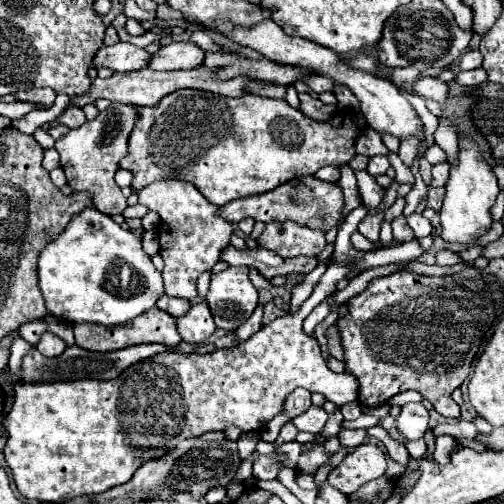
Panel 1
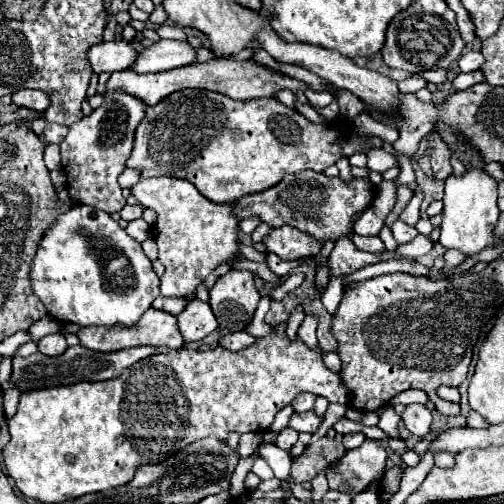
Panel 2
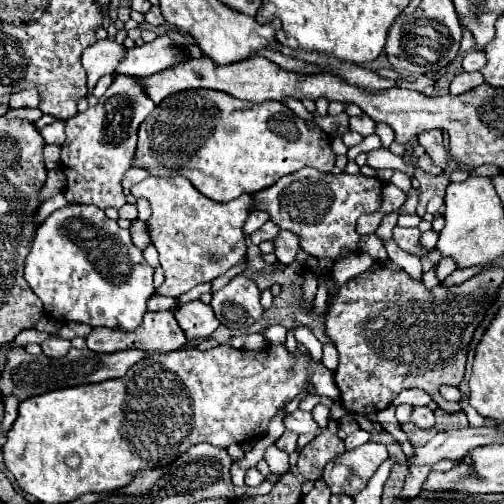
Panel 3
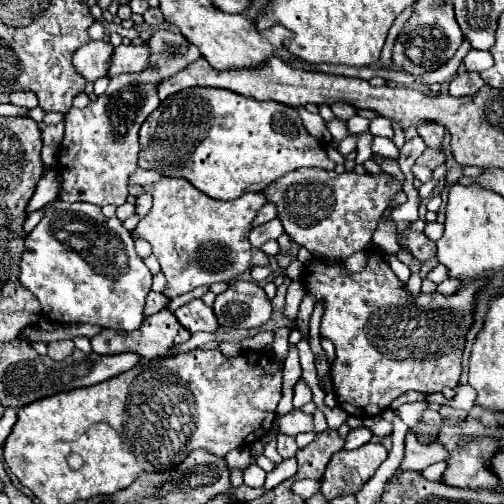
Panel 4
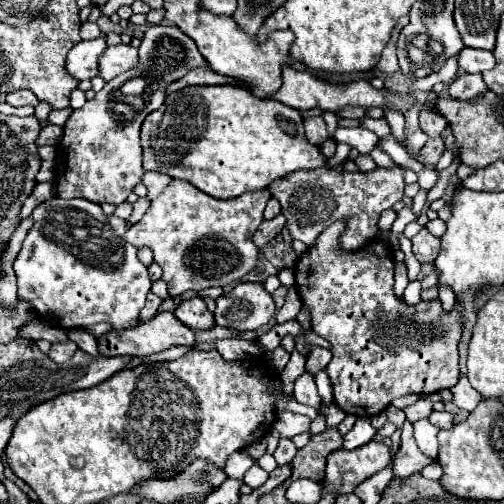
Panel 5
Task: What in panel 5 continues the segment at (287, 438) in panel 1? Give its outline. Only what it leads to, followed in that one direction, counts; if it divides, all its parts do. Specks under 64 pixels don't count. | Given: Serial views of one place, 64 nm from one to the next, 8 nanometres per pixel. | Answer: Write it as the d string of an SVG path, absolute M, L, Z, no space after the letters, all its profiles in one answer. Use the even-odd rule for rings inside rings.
M280 440L276 452L274 452L274 458L278 462L278 466L286 466L292 462L292 458L296 456L296 446L292 440Z

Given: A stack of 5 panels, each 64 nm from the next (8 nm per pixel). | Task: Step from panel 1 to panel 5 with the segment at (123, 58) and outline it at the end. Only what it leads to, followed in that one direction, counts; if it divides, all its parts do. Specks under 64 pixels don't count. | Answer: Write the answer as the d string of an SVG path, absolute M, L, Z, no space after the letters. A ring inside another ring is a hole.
M100 34L96 40L78 42L66 56L66 72L76 80L90 80L96 76L96 56L104 52L106 40Z

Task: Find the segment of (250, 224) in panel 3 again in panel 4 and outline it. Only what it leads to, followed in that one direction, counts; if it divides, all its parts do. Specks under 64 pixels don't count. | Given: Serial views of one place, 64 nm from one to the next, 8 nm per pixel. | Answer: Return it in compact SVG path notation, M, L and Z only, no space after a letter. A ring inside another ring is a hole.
M268 202L268 204L258 212L254 226L260 226L260 224L264 224L264 222L268 222L268 220L274 220L274 218L276 218L276 204L270 204L270 202Z

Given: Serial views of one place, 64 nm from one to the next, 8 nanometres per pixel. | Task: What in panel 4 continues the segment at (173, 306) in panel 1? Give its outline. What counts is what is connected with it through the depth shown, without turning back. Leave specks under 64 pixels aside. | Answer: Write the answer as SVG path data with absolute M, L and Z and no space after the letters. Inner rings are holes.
M150 292L148 298L146 298L146 308L144 308L144 316L152 316L156 312L160 312L162 308L166 308L168 304L168 298L164 294L156 294L156 292Z

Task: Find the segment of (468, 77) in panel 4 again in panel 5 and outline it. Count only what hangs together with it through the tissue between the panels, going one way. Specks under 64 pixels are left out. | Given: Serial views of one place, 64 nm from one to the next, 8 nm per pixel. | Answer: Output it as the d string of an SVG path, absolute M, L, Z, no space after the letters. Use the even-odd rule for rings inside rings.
M462 74L448 88L450 98L458 98L458 100L472 100L484 94L484 90L486 84L482 80L482 74Z

